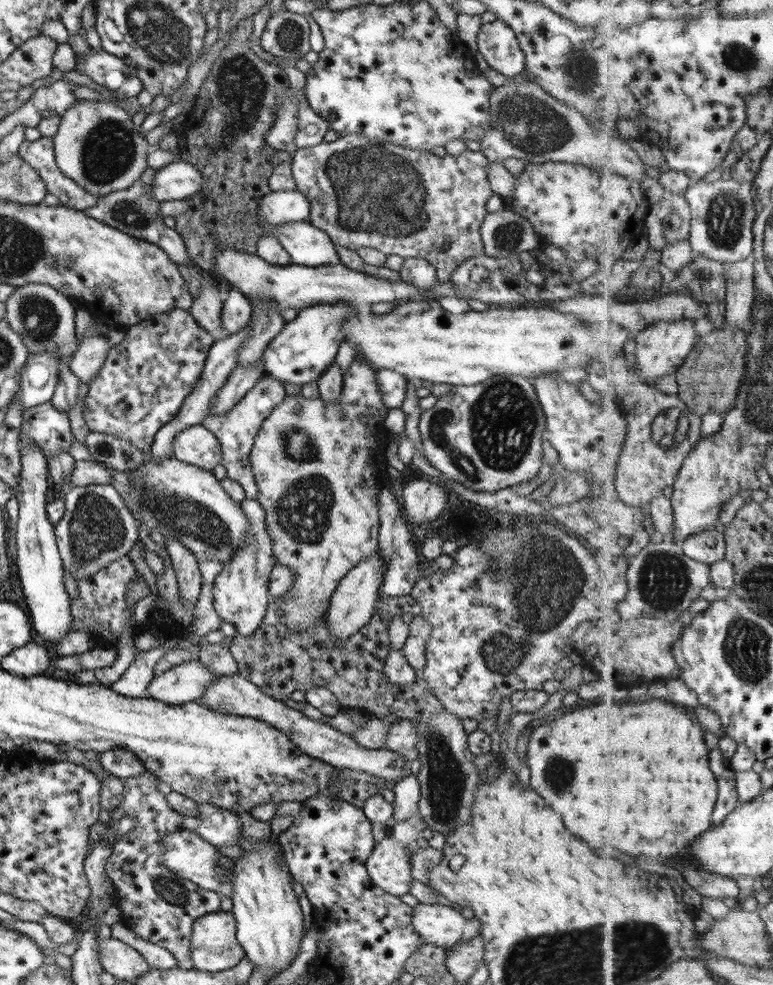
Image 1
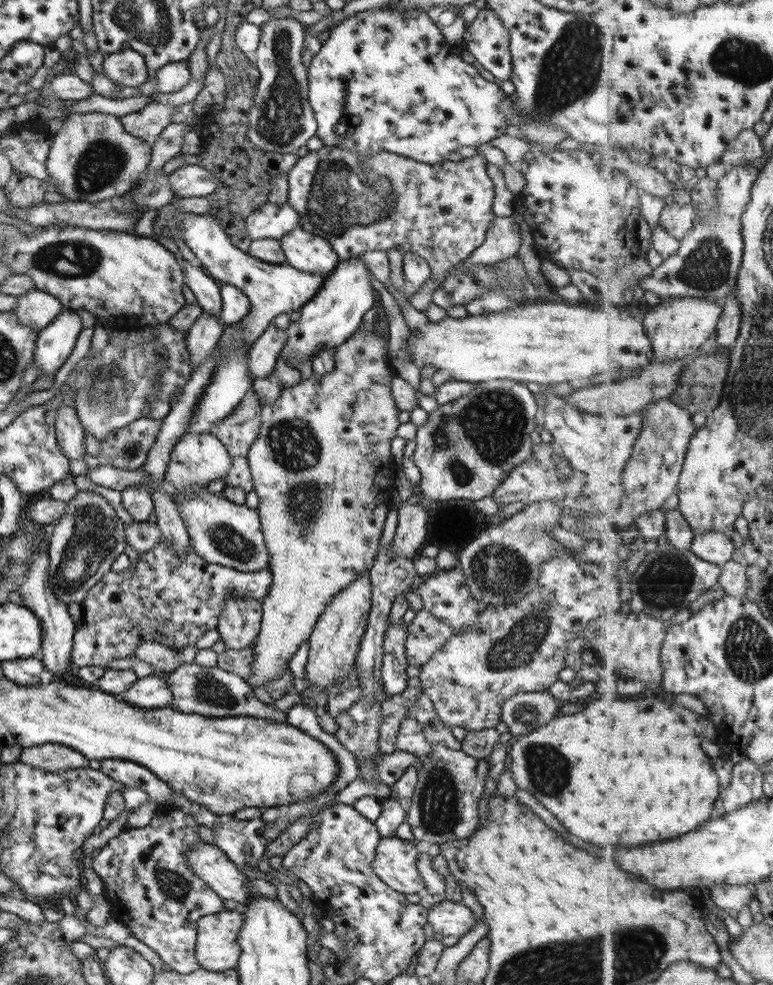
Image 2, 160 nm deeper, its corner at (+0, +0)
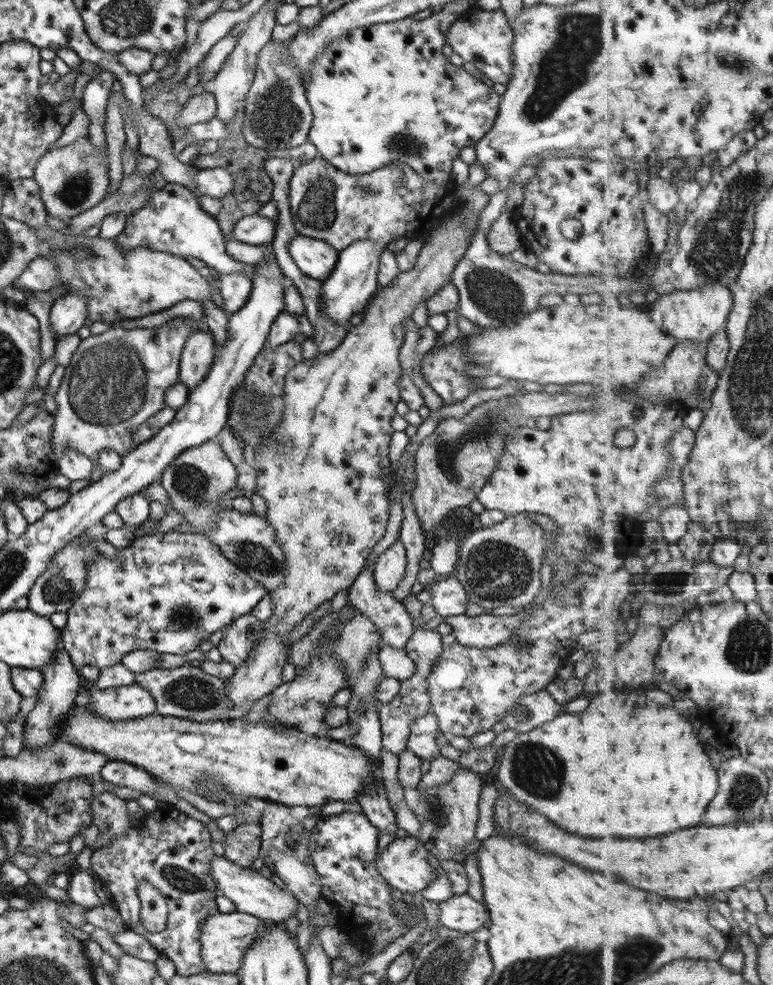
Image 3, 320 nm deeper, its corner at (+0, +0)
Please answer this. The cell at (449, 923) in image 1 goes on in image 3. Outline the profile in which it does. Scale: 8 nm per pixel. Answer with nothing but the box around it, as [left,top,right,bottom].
[438,893,489,933]

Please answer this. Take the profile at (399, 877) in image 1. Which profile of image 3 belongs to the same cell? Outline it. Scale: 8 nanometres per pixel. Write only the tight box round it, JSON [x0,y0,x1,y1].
[374,836,434,893]

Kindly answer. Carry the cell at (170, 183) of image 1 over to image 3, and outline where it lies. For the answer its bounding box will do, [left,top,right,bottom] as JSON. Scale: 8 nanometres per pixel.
[193,167,234,199]

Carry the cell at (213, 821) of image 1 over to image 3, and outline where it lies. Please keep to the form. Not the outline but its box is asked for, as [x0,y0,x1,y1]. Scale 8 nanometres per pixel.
[221,822,261,868]

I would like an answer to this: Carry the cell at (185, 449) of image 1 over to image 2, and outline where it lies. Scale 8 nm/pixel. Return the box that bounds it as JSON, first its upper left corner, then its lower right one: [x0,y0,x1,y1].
[163,433,231,489]

